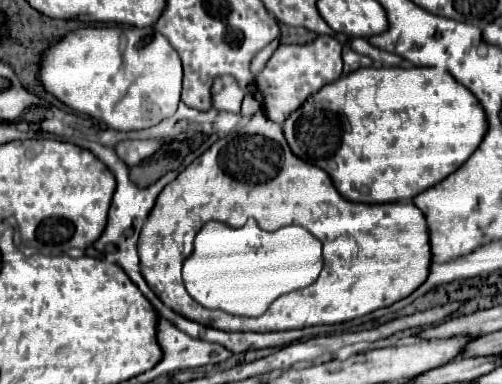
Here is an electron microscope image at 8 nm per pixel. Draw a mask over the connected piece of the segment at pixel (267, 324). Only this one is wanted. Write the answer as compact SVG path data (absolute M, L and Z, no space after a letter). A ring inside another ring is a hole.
M258 111L246 125L218 139L208 151L204 151L194 163L190 163L170 185L164 187L164 191L156 199L154 209L148 215L146 227L140 233L138 253L140 253L140 265L146 283L160 297L160 301L166 303L166 307L206 327L214 327L222 331L288 331L288 329L302 329L312 325L332 325L332 323L352 321L376 309L388 307L414 293L428 279L430 265L432 265L428 221L414 203L364 205L340 197L328 173L324 173L316 165L308 165L306 161L300 161L288 149L288 143L284 141L282 135L282 127L276 125L274 121L268 121L262 111ZM250 217L254 217L258 225L266 231L276 231L282 225L300 225L308 229L314 237L318 237L324 245L324 269L320 277L310 287L278 297L270 305L270 309L260 317L236 317L224 311L204 309L202 305L196 305L196 301L188 295L180 273L184 259L194 249L196 233L208 221L226 221L226 225L240 227Z

